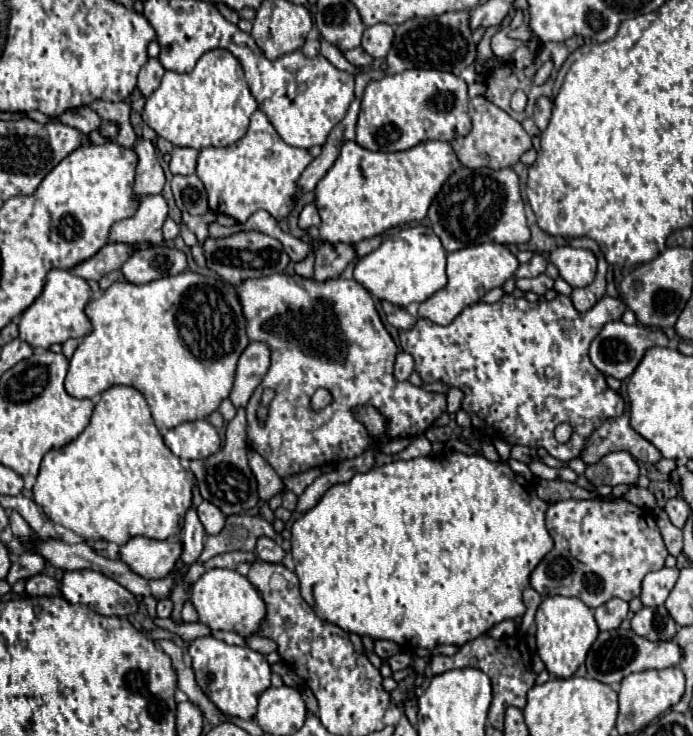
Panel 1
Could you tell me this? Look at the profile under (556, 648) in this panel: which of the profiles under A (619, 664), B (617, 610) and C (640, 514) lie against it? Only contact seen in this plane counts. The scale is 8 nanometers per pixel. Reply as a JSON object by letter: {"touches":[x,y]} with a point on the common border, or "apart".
{"A":{"touches":[589,648]},"B":{"touches":[595,621]},"C":{"touches":[571,596]}}

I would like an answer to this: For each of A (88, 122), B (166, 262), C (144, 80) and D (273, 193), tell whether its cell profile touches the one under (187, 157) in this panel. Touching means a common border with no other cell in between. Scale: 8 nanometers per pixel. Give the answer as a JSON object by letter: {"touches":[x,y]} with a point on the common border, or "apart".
{"A":"apart","B":"apart","C":"apart","D":{"touches":[196,161]}}

